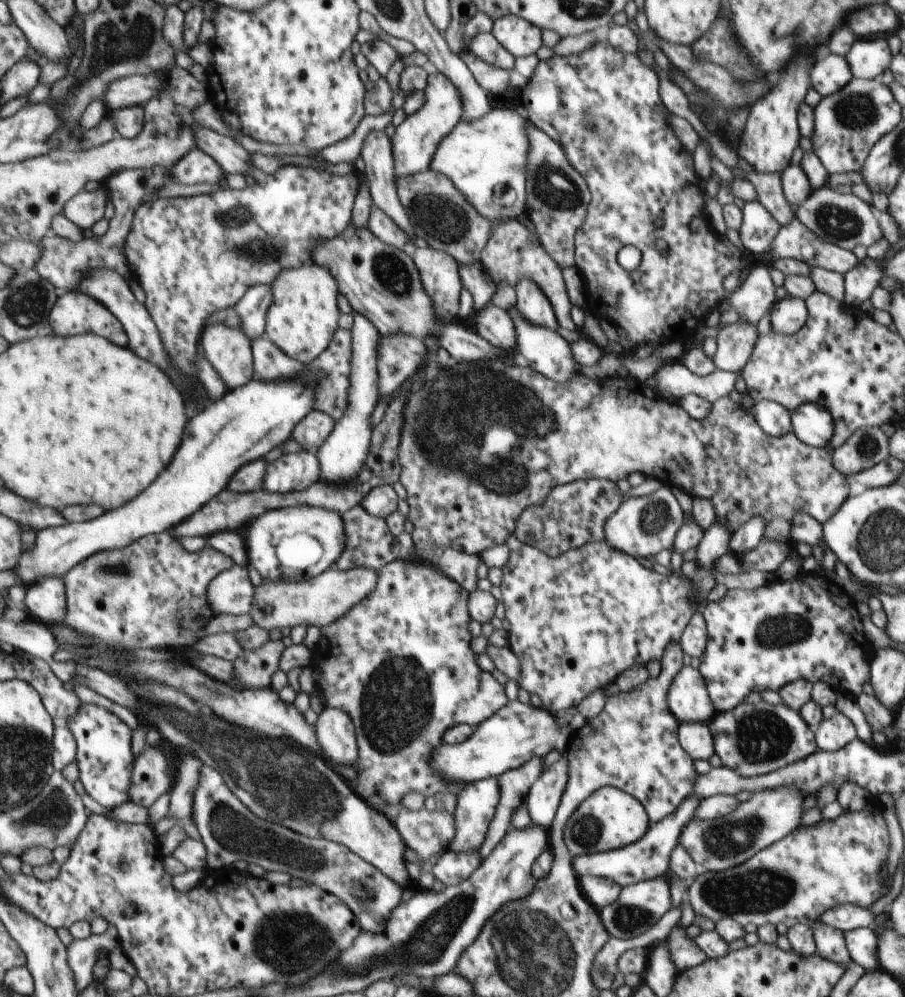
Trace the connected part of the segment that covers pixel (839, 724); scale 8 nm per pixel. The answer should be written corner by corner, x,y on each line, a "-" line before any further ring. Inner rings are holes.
840,711
831,718
823,718
815,734
818,750
822,751
836,752
856,738
852,722
848,724
848,718

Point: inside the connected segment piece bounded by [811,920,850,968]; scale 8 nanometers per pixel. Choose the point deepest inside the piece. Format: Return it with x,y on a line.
830,943

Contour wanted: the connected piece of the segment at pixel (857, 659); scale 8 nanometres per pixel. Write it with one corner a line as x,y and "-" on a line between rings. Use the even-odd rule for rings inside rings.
801,571
790,580
768,582
755,590
729,589
724,598
708,602
700,612
705,620
710,620
710,636
714,636
714,640
710,640
710,652
702,655
700,668
717,713
740,707
751,692
780,692
786,684
798,679
824,682
835,693
854,699
862,694
860,686
868,682
868,678
873,679
860,648
860,644
866,642
860,614
850,596
846,596
846,592
822,572
815,575

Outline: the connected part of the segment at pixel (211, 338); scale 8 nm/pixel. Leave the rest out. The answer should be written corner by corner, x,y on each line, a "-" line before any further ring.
225,321
212,324
205,329
202,344
230,390
245,387
256,378
253,341
242,328
232,328

